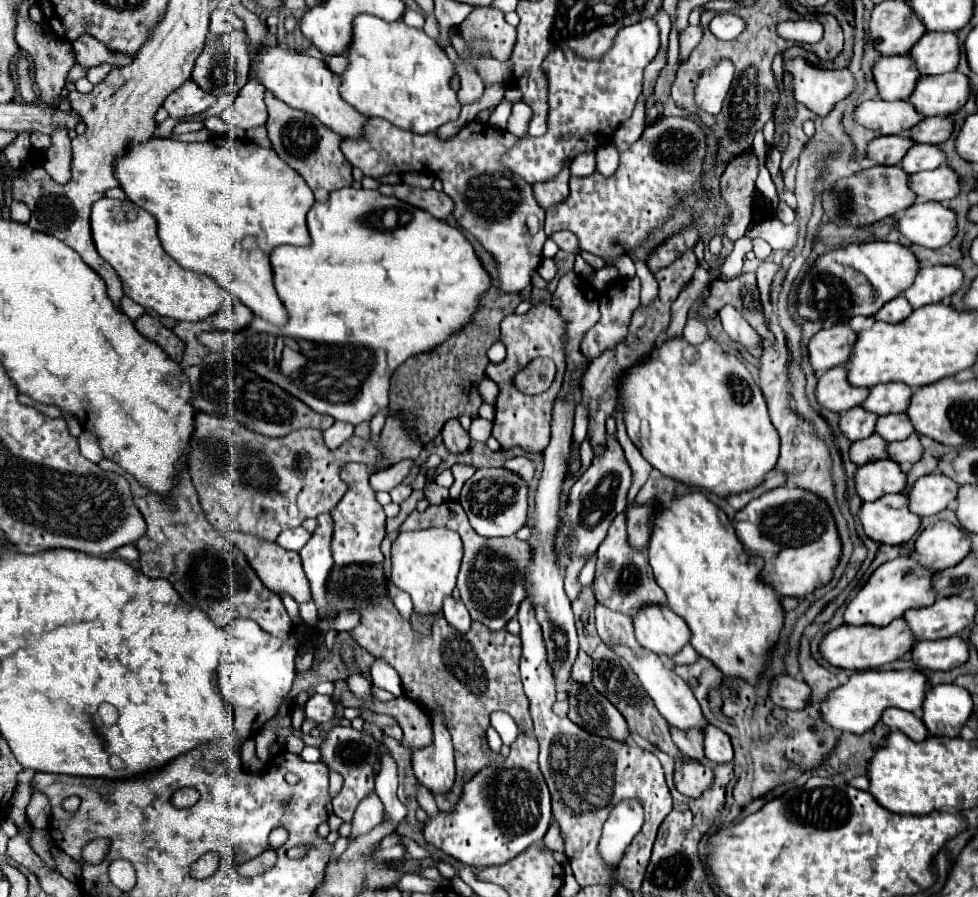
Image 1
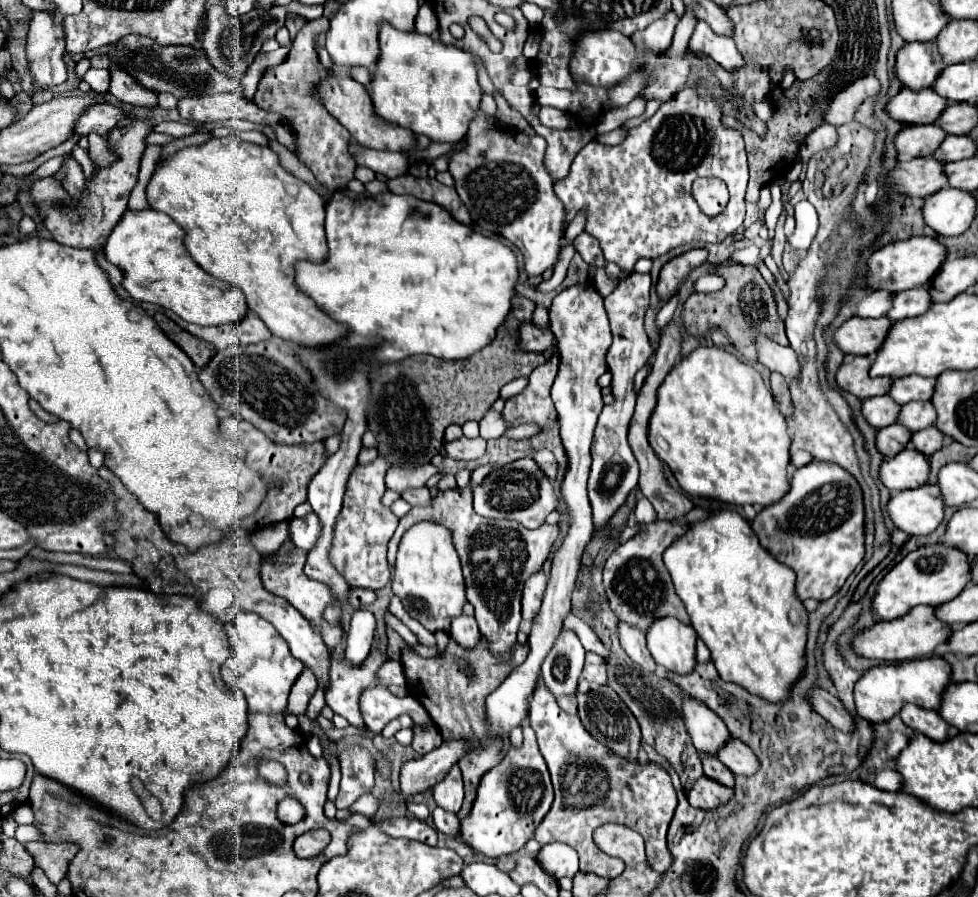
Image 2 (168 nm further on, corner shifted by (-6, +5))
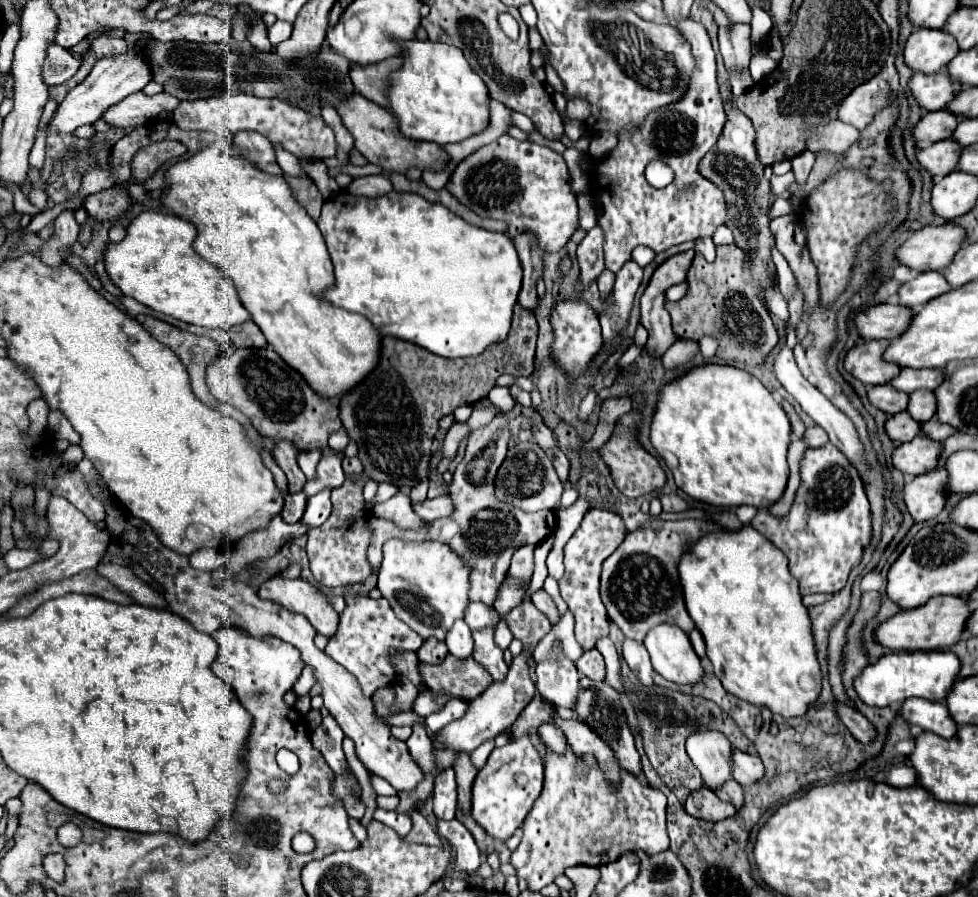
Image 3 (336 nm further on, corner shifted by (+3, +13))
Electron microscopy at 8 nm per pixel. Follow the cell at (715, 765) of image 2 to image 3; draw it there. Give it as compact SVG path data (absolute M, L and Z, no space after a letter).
M730 778L730 782L726 780L726 782L722 784L722 788L716 788L716 794L718 794L720 798L736 804L736 808L742 806L742 798L744 798L744 796L742 796L742 786L740 786L734 778Z

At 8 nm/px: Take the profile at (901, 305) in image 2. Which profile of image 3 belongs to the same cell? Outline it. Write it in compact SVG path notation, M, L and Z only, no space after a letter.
M924 272L900 286L898 304L908 306L912 310L920 310L920 306L924 306L928 300L948 290L950 286L944 282L944 276L940 272Z

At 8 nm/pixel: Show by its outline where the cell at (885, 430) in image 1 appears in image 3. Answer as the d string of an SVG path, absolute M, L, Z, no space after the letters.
M916 390L910 394L908 408L906 412L916 420L916 422L926 422L936 414L936 398L934 392L928 390Z

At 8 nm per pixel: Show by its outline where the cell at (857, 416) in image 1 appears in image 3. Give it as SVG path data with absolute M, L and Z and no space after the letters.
M890 384L872 386L868 390L868 400L874 408L882 410L888 416L898 414L908 406L908 394L900 394L900 390L894 390Z

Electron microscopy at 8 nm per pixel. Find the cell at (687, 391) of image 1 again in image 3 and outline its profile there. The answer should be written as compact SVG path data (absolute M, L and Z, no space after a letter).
M702 364L664 384L650 424L650 442L674 474L676 486L696 500L722 508L742 504L760 508L782 496L788 482L788 434L788 416L770 390L756 376L728 364Z

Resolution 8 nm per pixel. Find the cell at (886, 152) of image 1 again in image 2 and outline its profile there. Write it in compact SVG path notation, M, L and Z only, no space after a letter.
M937 124L905 126L895 138L895 146L901 156L919 158L919 156L931 156L945 138L947 134Z

